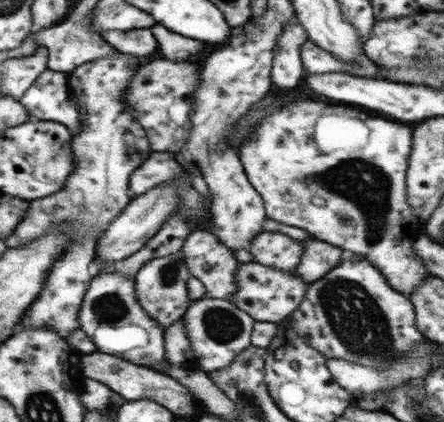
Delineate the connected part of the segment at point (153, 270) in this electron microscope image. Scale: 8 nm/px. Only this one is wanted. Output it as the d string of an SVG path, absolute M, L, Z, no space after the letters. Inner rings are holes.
M178 251L174 254L166 254L164 256L151 258L141 266L141 269L133 278L135 280L135 293L138 304L141 305L142 310L144 310L152 320L157 320L158 325L160 325L160 328L164 329L164 331L168 329L170 325L174 324L176 320L182 319L188 308L191 300L188 296L187 280L190 277L192 276L187 267L185 258L181 251Z

